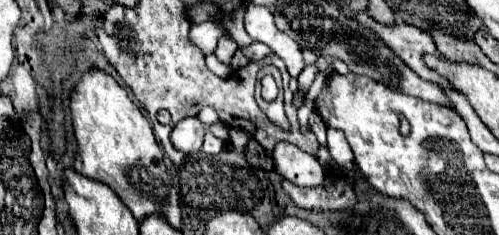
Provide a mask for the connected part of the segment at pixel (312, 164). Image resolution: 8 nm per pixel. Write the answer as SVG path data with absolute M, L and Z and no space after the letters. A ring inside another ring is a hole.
M279 142L273 150L273 160L277 174L295 186L321 186L325 182L325 170L319 160L297 146Z

